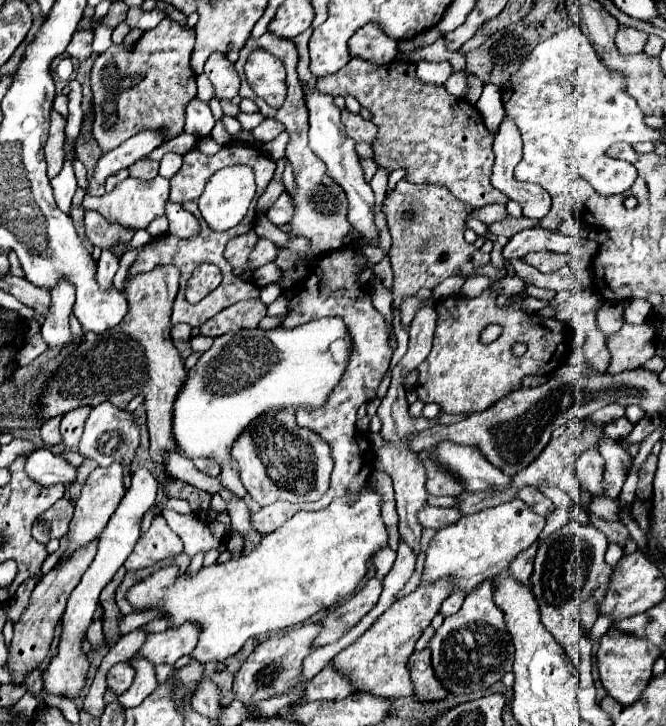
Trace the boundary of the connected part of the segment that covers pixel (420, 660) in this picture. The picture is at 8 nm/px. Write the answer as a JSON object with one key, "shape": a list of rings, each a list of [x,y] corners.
{"shape":[[[425,648],[421,652],[411,654],[411,680],[415,684],[415,698],[417,700],[441,700],[449,692],[441,682],[437,682],[437,674],[431,668],[431,652]]]}

